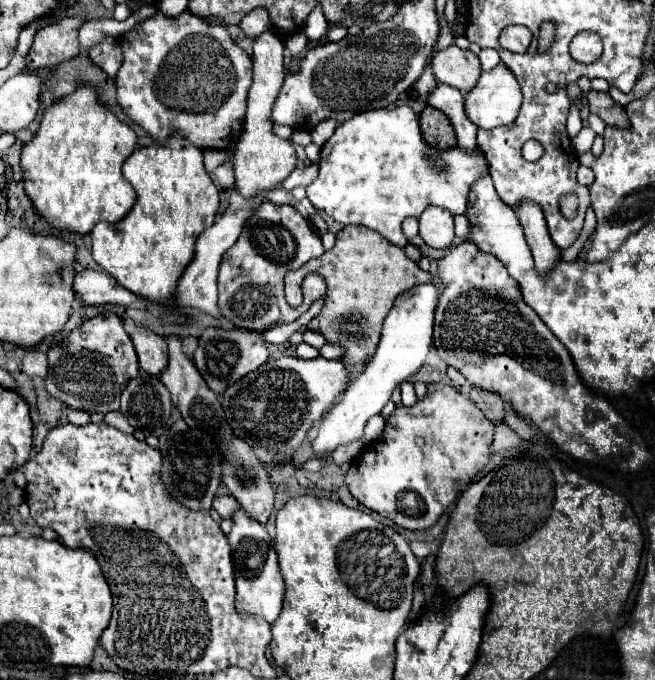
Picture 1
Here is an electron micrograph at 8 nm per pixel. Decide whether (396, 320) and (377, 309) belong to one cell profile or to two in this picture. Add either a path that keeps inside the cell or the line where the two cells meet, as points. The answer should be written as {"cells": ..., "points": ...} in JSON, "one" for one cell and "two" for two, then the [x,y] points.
{"cells":"two","points":[[375,354],[380,343],[384,320],[390,313],[396,298],[401,293],[418,287]]}

